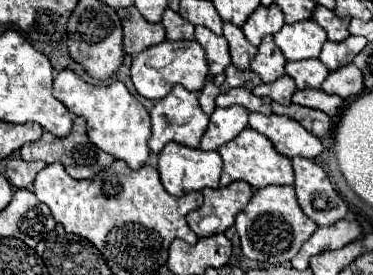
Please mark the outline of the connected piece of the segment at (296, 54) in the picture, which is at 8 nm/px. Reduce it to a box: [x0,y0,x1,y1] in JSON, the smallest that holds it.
[275,19,327,61]

